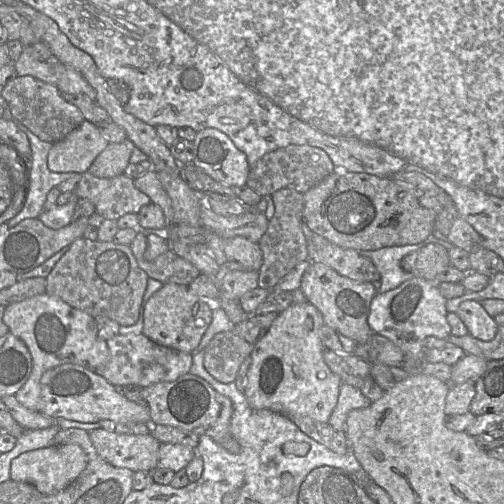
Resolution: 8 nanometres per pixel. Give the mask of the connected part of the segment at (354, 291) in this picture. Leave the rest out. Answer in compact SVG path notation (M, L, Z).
M311 262L301 278L300 290L322 314L324 324L356 343L365 343L373 334L368 324L370 305L377 294L372 282L356 281L340 275L330 266Z

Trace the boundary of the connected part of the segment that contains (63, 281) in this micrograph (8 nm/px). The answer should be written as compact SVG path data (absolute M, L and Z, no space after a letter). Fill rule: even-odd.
M80 237L68 246L67 251L46 277L46 293L59 297L70 306L83 310L94 318L104 316L116 321L120 326L130 326L138 320L148 279L149 276L139 267L129 245Z

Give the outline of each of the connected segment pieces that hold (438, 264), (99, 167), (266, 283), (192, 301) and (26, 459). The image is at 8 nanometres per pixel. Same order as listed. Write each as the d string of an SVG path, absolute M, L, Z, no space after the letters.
M428 243L405 255L400 265L414 277L437 281L438 274L450 266L448 249L438 243Z
M128 139L119 143L108 143L94 159L88 172L99 178L113 178L124 173L134 147Z
M281 188L272 194L274 215L257 242L263 256L258 271L258 287L272 289L297 264L308 259L307 240L302 231L304 197L292 188Z
M164 283L145 304L142 333L157 344L193 354L211 323L212 311L213 303L194 294L187 285Z
M52 445L24 452L14 458L11 462L10 479L31 484L42 494L52 495L71 484L86 466L86 454L79 445Z

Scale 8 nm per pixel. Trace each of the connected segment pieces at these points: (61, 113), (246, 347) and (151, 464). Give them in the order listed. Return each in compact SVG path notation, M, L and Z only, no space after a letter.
M16 76L2 88L2 97L11 114L40 140L55 143L77 128L84 117L79 109L65 101L55 84L49 84L32 76Z
M232 330L215 334L204 349L204 367L221 383L234 382L242 362L254 345Z
M103 428L89 432L90 439L107 463L133 472L157 468L161 443L150 434L122 434Z

